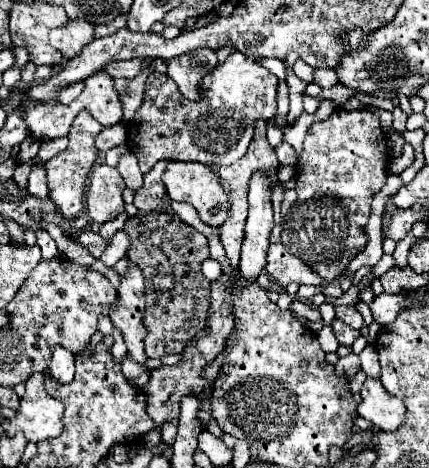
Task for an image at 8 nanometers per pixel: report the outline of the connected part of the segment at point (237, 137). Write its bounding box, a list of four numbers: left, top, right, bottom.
[127,51,279,173]

